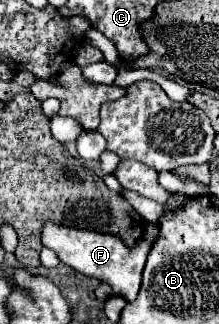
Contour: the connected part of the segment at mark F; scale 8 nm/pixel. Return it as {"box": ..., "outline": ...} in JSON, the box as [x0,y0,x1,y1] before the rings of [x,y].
{"box":[42,221,160,301],"outline":[[[52,221],[44,223],[44,227],[42,227],[42,245],[52,249],[62,263],[66,263],[68,267],[72,267],[78,273],[84,273],[84,275],[90,275],[90,277],[96,277],[96,279],[108,283],[114,289],[114,295],[120,295],[126,301],[132,301],[138,295],[140,281],[142,281],[142,269],[144,269],[146,257],[152,249],[152,243],[160,237],[160,227],[148,225],[144,237],[150,243],[144,243],[144,239],[140,239],[140,243],[136,243],[136,251],[128,251],[128,247],[124,247],[122,239],[116,239],[114,235],[80,231],[76,227],[58,225]]]}

